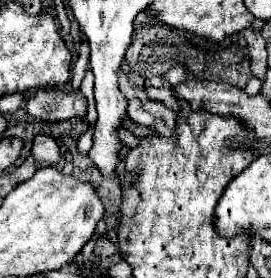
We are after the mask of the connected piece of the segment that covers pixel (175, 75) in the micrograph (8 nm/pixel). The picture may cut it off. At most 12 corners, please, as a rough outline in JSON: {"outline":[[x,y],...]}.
{"outline":[[184,66],[170,68],[164,76],[170,86],[190,76]]}

